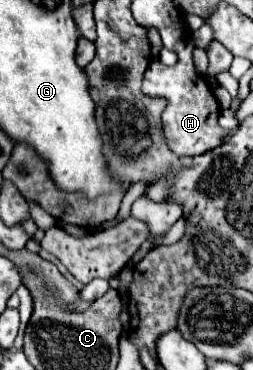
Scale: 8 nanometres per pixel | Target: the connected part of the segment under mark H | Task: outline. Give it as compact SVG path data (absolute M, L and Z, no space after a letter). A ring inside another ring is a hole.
M190 38L180 42L176 46L178 64L176 66L164 66L162 62L152 62L146 70L142 90L148 96L160 96L168 104L162 112L162 126L164 136L168 140L168 148L176 156L196 156L204 154L224 142L226 130L218 126L218 102L212 94L212 88L204 76L200 76L190 60L190 54L194 50L194 44Z

